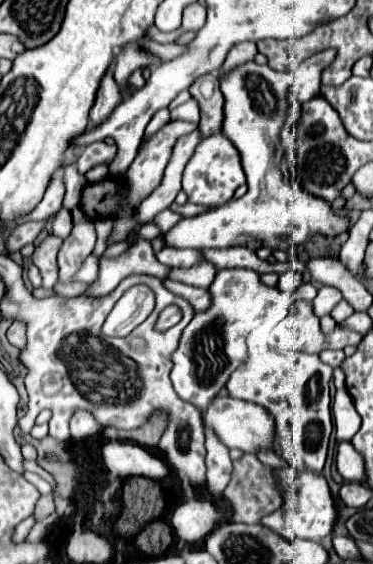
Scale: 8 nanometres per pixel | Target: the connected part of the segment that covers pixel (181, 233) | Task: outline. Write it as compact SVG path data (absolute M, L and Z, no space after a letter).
M251 61L233 73L219 77L221 93L225 97L223 133L241 155L249 191L241 199L231 199L225 207L181 219L163 235L165 247L225 249L245 247L253 241L265 245L269 239L289 239L295 245L303 245L313 237L313 233L335 237L349 231L351 219L345 209L335 211L331 203L307 193L303 185L287 177L285 155L279 155L281 129L287 123L291 107L289 95L285 95L285 75L291 73L273 71L269 65L257 65Z

